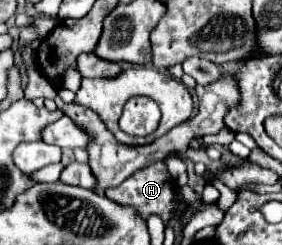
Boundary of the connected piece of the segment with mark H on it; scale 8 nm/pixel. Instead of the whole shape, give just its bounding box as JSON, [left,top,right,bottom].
[106,161,174,223]

